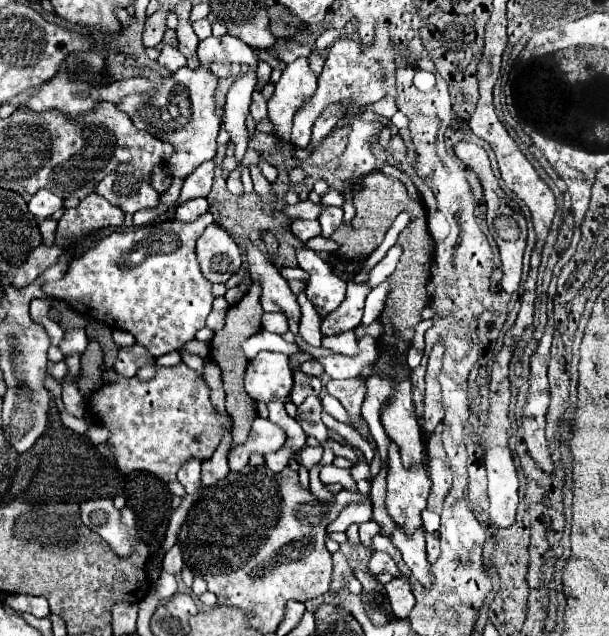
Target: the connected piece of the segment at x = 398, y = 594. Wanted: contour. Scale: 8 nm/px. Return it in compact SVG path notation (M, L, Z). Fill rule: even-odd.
M404 576L400 578L392 578L386 586L388 598L390 598L390 606L392 606L392 614L394 618L406 618L414 606L414 596L410 592L410 584Z

